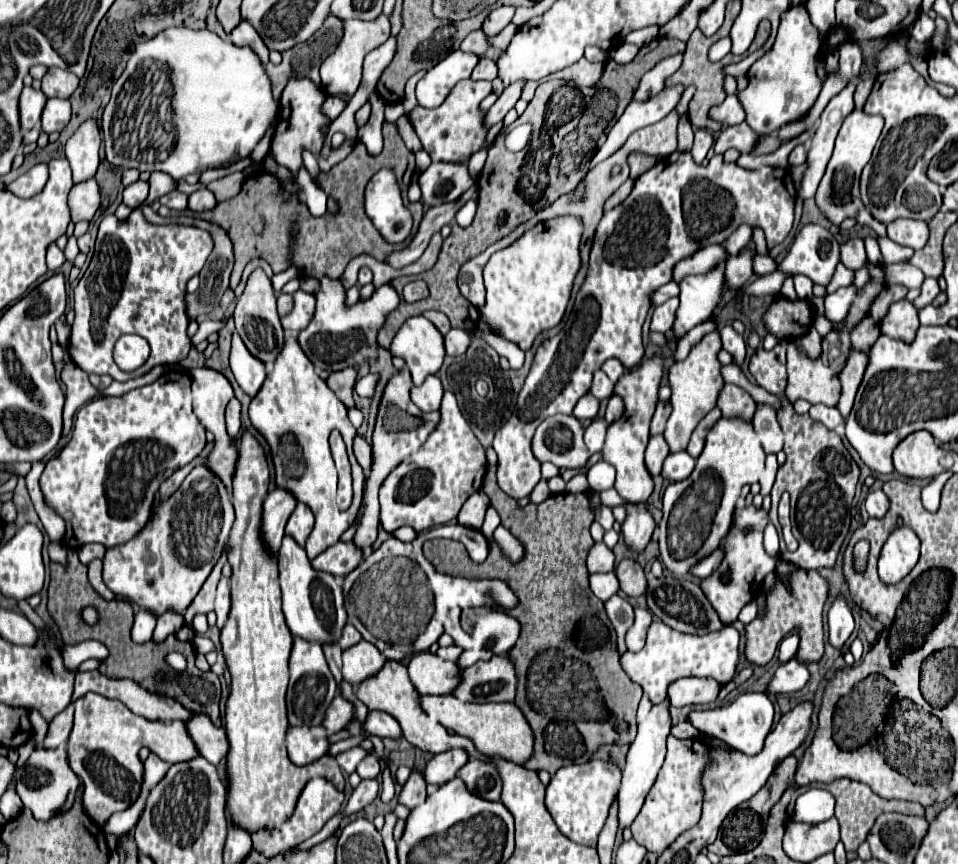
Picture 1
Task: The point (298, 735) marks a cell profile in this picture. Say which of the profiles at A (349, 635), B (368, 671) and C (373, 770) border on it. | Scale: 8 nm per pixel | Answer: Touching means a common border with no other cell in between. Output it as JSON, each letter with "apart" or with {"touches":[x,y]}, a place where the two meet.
{"A":"apart","B":"apart","C":"apart"}

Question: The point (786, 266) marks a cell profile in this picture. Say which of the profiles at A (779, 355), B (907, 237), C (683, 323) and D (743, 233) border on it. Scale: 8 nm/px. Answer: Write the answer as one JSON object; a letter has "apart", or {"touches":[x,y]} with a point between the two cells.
{"A":"apart","B":"apart","C":"apart","D":"apart"}

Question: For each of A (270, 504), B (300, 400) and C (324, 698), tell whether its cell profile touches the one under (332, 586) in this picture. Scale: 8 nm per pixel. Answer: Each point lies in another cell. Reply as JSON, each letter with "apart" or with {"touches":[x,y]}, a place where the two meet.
{"A":{"touches":[280,544]},"B":{"touches":[307,554]},"C":{"touches":[309,641]}}

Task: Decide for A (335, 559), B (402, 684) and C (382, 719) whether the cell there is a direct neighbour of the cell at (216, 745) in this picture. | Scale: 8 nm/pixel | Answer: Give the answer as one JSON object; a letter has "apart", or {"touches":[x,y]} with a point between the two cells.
{"A":"apart","B":"apart","C":"apart"}

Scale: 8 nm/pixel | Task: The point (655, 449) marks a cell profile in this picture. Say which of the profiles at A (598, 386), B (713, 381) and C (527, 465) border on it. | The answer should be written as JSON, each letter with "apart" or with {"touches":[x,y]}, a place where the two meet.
{"A":"apart","B":{"touches":[666,443]},"C":"apart"}

